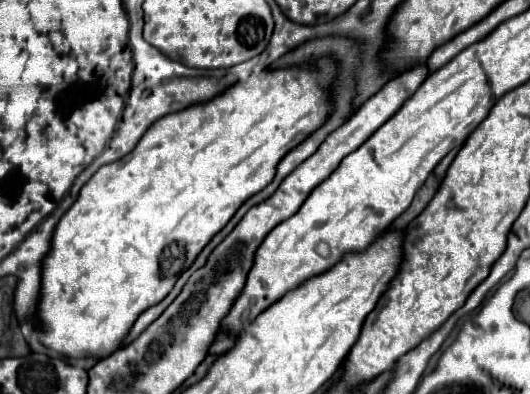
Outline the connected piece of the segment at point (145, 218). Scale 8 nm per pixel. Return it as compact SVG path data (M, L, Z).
M321 58L311 68L291 68L291 70L275 70L275 72L261 70L261 72L253 74L249 80L237 82L225 94L213 98L211 102L197 104L193 108L185 108L185 110L175 112L171 116L163 116L161 120L157 120L153 124L153 128L149 128L149 132L145 132L145 136L139 140L137 148L133 152L129 152L129 156L123 156L119 162L101 166L91 176L91 180L81 188L75 204L61 216L59 224L55 226L55 232L51 238L51 250L47 252L47 256L41 262L41 290L39 290L39 298L37 298L37 306L35 306L35 322L27 322L23 326L23 334L35 334L35 338L43 346L59 352L65 358L89 358L91 356L93 360L103 360L103 358L111 356L113 352L117 352L119 348L123 348L123 340L131 332L139 314L145 312L147 308L159 304L173 290L179 274L193 264L197 254L231 220L231 216L237 212L237 208L247 198L261 192L273 180L275 166L279 164L279 160L325 122L325 118L331 110L327 90L329 90L333 76L335 76L335 64L329 58Z

